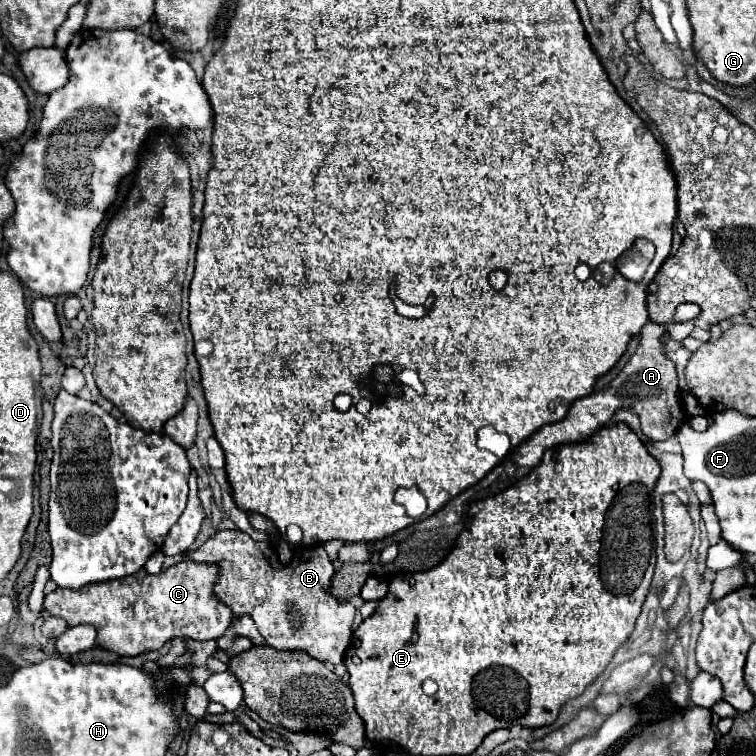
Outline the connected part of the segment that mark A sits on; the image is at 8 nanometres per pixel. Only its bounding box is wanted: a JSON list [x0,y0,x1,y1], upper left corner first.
[515,322,687,466]

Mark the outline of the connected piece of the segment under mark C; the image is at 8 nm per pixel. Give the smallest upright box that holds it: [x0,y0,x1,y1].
[43,560,231,656]

